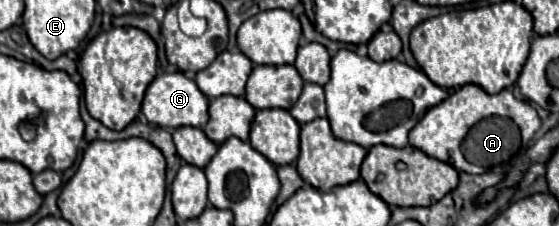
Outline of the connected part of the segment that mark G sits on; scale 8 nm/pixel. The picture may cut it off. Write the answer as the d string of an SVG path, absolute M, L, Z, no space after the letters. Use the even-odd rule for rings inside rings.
M182 72L160 74L152 80L146 90L142 112L146 120L160 128L180 128L180 126L204 126L208 122L208 98L200 92L192 78L186 78Z

